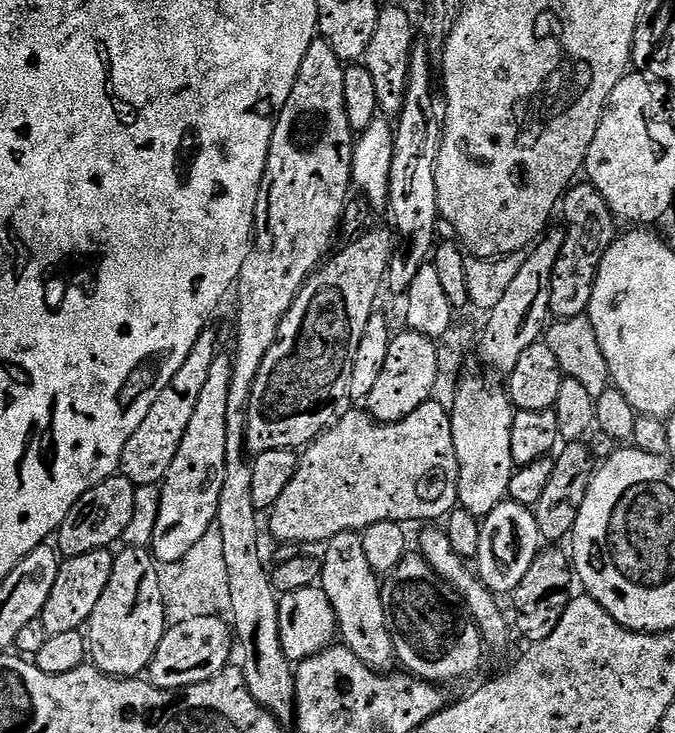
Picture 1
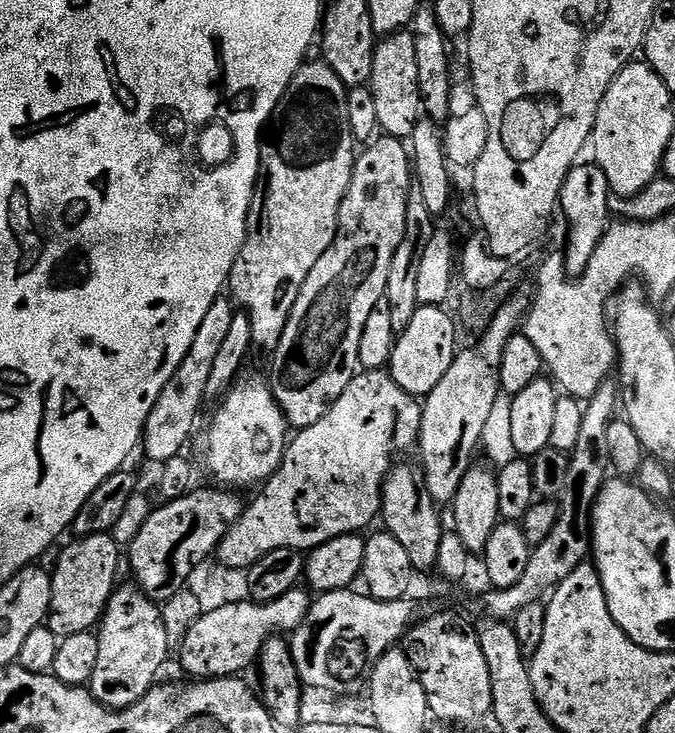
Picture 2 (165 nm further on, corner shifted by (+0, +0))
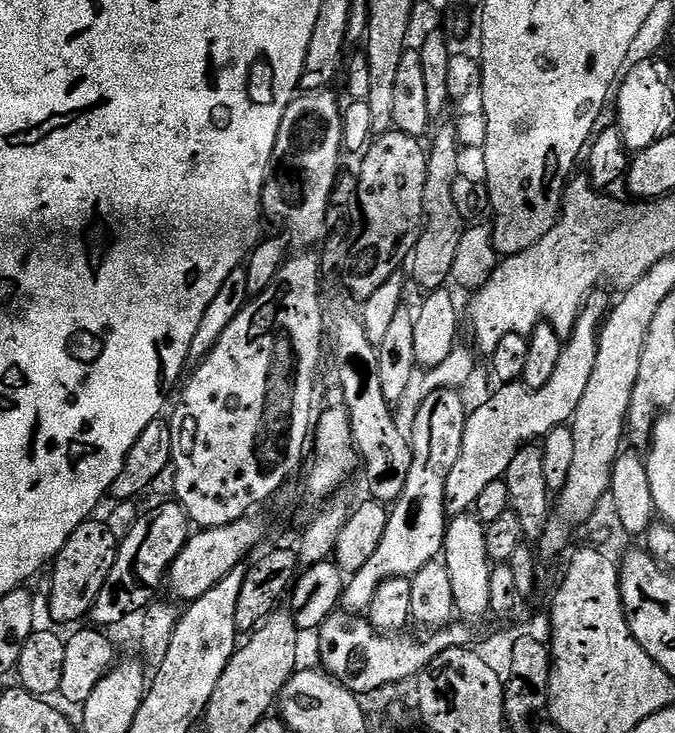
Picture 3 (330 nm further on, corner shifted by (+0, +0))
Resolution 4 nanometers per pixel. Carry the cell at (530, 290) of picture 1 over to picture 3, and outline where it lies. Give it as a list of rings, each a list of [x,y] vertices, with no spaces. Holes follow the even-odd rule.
[[[440,388],[437,392],[427,393],[412,420],[412,461],[410,474],[406,474],[406,486],[402,486],[402,494],[391,505],[386,522],[386,534],[382,534],[382,542],[378,550],[374,550],[370,562],[362,566],[362,570],[351,573],[350,579],[345,583],[342,604],[347,611],[353,614],[367,613],[370,602],[374,598],[374,590],[382,582],[390,578],[407,576],[411,578],[422,566],[437,559],[444,550],[444,531],[448,528],[449,515],[444,503],[446,502],[446,478],[450,478],[450,470],[454,470],[454,462],[458,462],[458,454],[462,451],[462,434],[464,424],[468,421],[468,412],[464,408],[461,393],[454,388]]]

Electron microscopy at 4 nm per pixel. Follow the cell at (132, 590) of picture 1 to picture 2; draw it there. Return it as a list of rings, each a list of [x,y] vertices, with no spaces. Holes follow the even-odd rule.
[[[135,586],[117,587],[116,591],[112,593],[112,597],[108,599],[108,604],[104,608],[104,615],[100,617],[96,637],[98,638],[98,662],[94,666],[90,685],[92,697],[109,710],[134,706],[134,702],[142,699],[157,683],[158,677],[156,675],[163,670],[164,659],[170,653],[166,626],[163,625],[161,605],[145,596]]]

